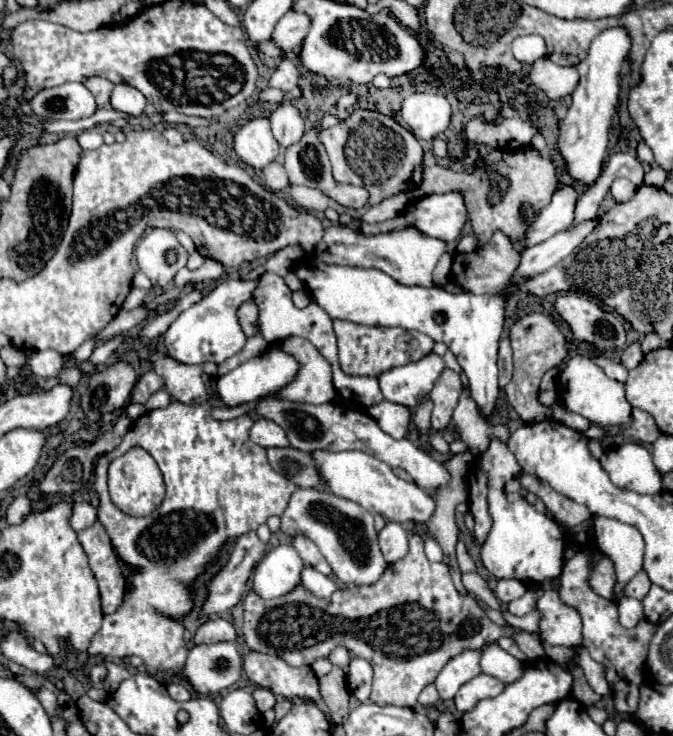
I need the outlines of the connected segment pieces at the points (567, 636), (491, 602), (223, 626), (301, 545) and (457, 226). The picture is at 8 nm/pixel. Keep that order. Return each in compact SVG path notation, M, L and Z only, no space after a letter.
M530 579L522 581L528 587L542 589L542 595L536 599L536 611L540 613L540 641L548 645L562 647L580 647L582 645L582 619L574 607L568 607L554 585L554 581L532 583Z
M464 573L462 575L462 583L464 583L464 587L466 587L466 591L470 595L478 597L480 601L484 601L490 609L498 609L500 611L500 601L492 593L492 589L488 587L488 581L484 577L480 577L478 573Z
M210 619L204 625L200 625L200 629L194 635L194 643L220 643L220 641L234 641L236 639L236 631L234 625L226 619Z
M296 535L296 537L292 539L292 545L296 547L296 551L300 553L300 557L304 559L306 565L318 569L318 571L324 573L324 575L332 575L332 569L328 567L324 555L320 555L318 547L316 547L310 539L304 539L304 535Z
M444 193L444 195L428 195L424 199L412 201L404 213L400 213L396 219L388 219L384 223L376 223L376 225L368 225L362 223L360 231L364 235L378 235L378 233L390 233L390 231L400 231L404 227L416 227L418 231L422 231L428 237L434 239L442 239L446 243L456 241L460 237L460 231L466 223L466 207L464 207L464 199L460 193Z

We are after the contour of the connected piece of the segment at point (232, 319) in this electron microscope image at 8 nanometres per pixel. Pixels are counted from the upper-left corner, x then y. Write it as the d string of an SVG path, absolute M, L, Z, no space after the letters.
M228 279L216 285L202 301L194 303L190 309L180 313L180 317L168 327L164 333L164 347L166 353L186 365L200 365L206 361L222 363L228 357L236 355L244 343L246 335L238 323L238 309L242 303L254 299L254 291L258 287L258 279Z

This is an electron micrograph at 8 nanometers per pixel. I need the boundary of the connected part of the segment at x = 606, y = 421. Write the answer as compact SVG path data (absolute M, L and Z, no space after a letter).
M576 355L568 359L566 367L558 375L558 393L560 393L562 405L568 411L586 417L594 425L612 427L612 425L630 421L632 407L624 397L624 385L614 379L608 379L606 373L596 363L592 363L590 357Z

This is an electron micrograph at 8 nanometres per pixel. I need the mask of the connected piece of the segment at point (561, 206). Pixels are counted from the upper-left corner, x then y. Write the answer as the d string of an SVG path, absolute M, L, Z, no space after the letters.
M564 185L560 187L550 205L544 207L536 221L528 227L526 231L526 237L524 237L524 247L532 247L532 245L538 245L546 239L550 239L552 235L560 233L560 231L566 231L572 221L574 221L574 205L576 205L576 189L572 185Z

